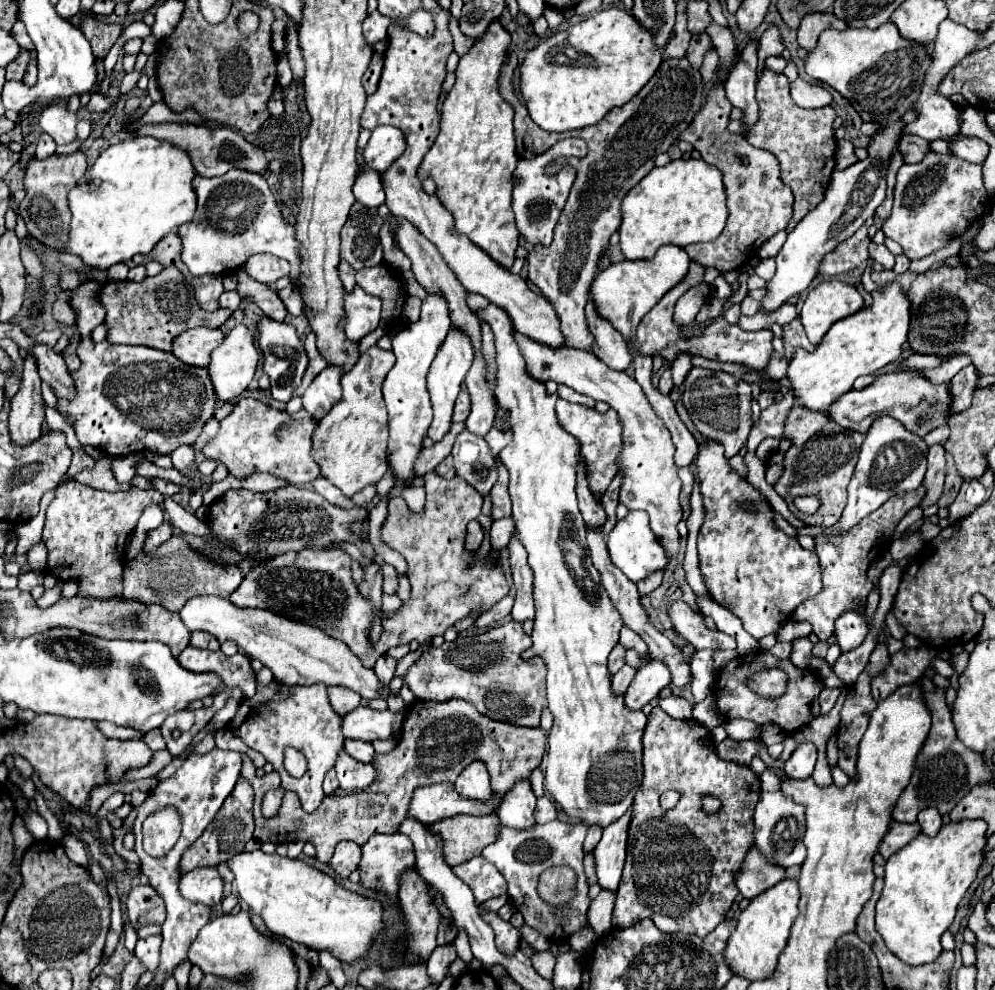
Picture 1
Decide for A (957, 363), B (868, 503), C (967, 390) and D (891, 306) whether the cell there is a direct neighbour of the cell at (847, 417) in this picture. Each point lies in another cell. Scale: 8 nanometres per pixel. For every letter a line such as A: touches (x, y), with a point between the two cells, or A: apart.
A: touches (931, 380)
B: touches (897, 420)
C: touches (952, 396)
D: touches (837, 398)

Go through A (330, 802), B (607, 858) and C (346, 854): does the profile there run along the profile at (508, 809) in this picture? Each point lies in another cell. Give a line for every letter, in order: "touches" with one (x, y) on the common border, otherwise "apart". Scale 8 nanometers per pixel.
A: touches (515, 784)
B: apart
C: apart

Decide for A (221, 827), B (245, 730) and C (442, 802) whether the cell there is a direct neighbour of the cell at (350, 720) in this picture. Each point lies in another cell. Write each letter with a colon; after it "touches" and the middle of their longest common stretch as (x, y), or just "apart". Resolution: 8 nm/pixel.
A: apart
B: touches (342, 728)
C: apart

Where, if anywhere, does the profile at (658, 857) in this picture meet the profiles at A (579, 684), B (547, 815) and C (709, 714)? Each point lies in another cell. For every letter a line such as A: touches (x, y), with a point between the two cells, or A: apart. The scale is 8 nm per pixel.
A: touches (642, 761)
B: apart
C: touches (701, 724)

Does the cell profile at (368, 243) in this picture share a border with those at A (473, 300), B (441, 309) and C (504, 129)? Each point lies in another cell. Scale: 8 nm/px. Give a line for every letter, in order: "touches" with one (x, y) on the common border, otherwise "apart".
A: apart
B: apart
C: apart

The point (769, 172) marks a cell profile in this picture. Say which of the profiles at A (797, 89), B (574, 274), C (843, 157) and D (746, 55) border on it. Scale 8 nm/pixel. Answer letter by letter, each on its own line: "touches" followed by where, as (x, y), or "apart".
A: apart
B: touches (694, 116)
C: apart
D: touches (725, 94)

